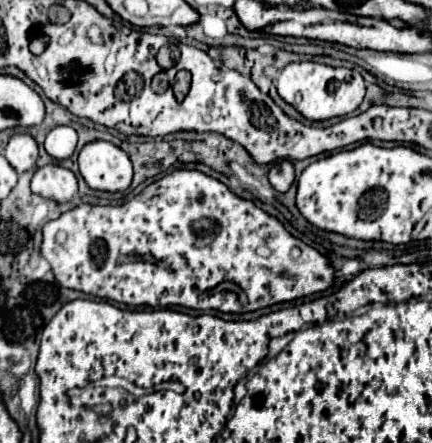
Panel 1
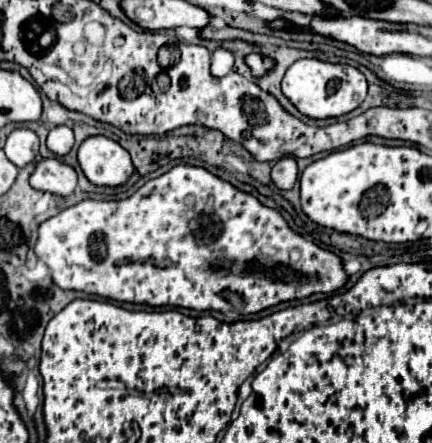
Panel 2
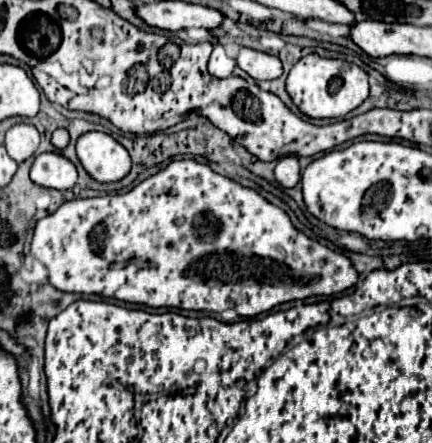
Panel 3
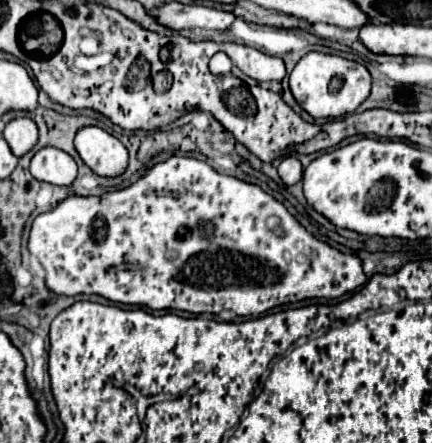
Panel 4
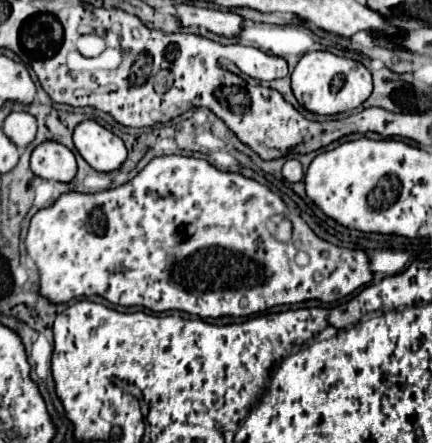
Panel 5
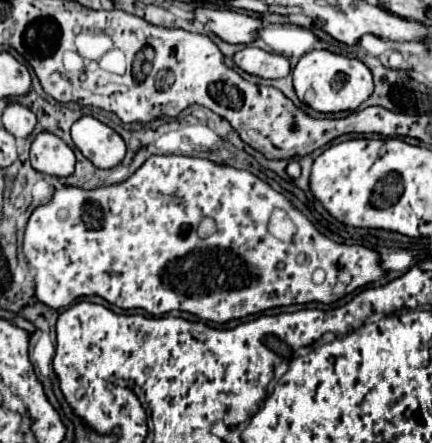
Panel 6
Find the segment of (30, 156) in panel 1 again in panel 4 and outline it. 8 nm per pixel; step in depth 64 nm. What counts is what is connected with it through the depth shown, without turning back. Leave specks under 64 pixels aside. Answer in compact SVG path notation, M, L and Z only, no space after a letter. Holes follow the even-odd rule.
M12 118L4 128L4 138L16 156L26 154L38 140L38 128L32 118Z

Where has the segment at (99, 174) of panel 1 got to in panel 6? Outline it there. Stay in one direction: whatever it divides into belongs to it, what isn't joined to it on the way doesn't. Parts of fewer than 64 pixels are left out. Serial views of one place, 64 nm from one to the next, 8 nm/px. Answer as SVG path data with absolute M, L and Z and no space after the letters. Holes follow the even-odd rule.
M82 116L72 124L72 140L76 148L98 168L114 168L126 154L122 136L94 116Z

